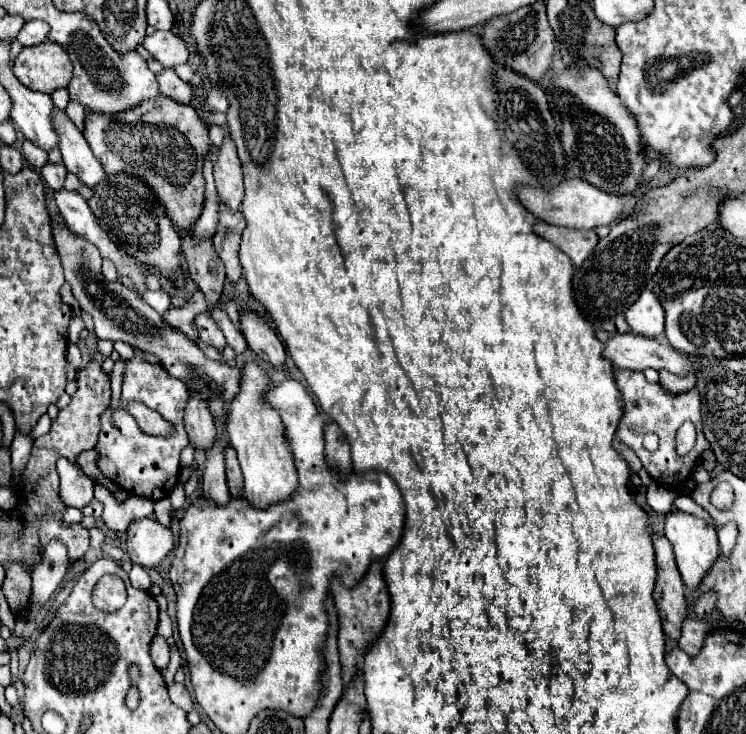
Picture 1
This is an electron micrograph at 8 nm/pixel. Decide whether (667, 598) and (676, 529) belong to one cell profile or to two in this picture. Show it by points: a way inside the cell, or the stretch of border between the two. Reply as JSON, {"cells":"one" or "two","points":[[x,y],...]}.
{"cells":"two","points":[[663,534],[672,544],[678,571],[689,593]]}

